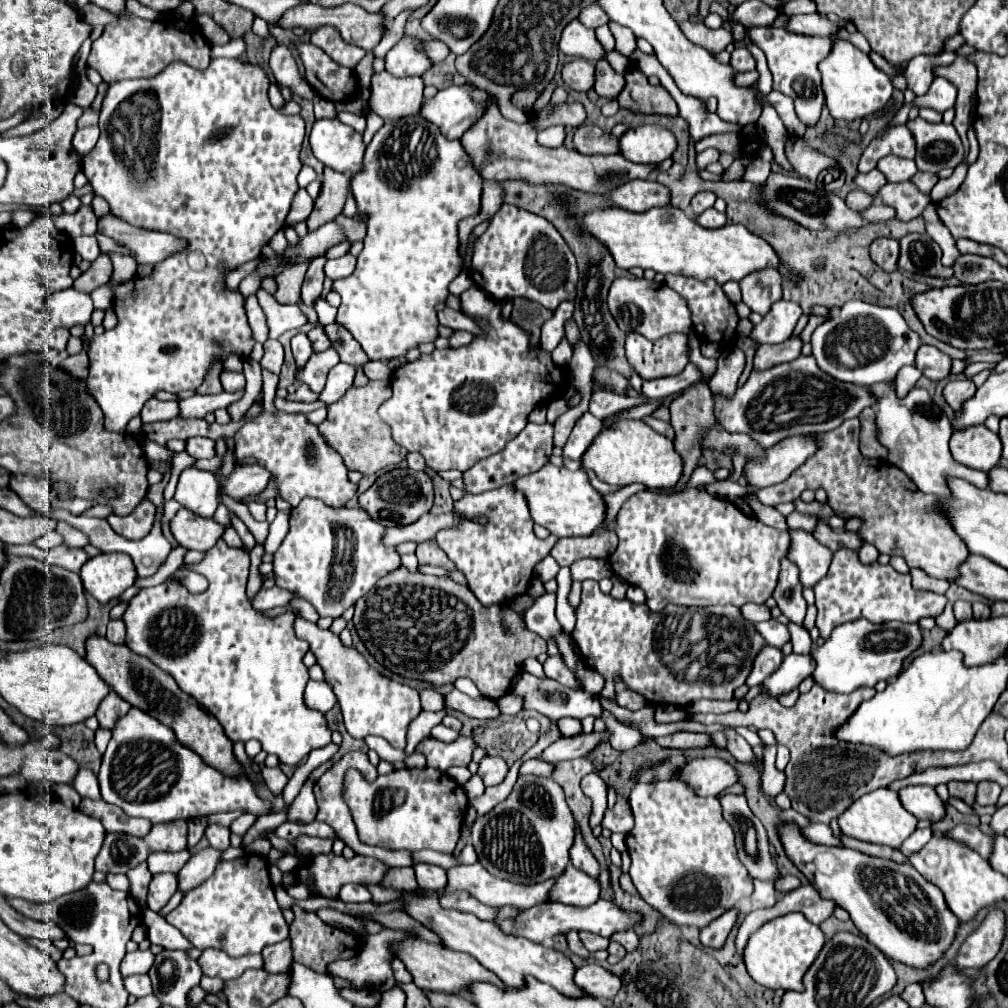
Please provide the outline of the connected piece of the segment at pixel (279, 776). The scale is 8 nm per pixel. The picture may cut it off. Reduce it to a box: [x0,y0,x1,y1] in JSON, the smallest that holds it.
[262,766,288,794]

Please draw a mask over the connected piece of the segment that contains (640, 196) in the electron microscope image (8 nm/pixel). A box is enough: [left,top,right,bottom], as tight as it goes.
[610,180,668,212]

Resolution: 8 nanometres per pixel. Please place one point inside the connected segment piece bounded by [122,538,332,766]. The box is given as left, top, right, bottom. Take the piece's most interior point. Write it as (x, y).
(245, 668)

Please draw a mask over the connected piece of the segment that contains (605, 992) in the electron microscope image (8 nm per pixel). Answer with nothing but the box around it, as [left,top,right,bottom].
[574,964,622,998]

